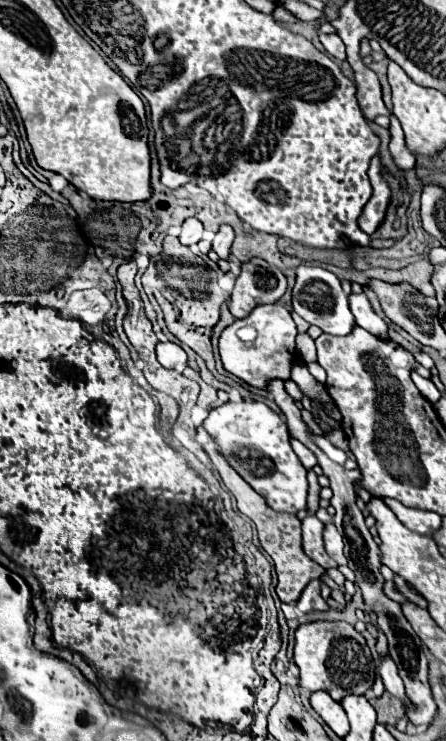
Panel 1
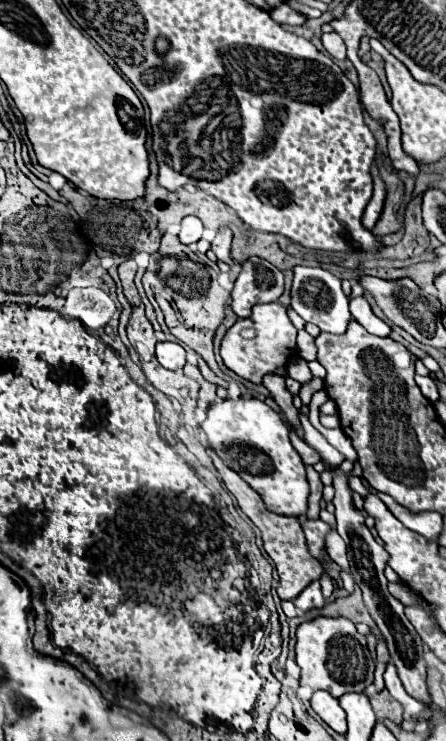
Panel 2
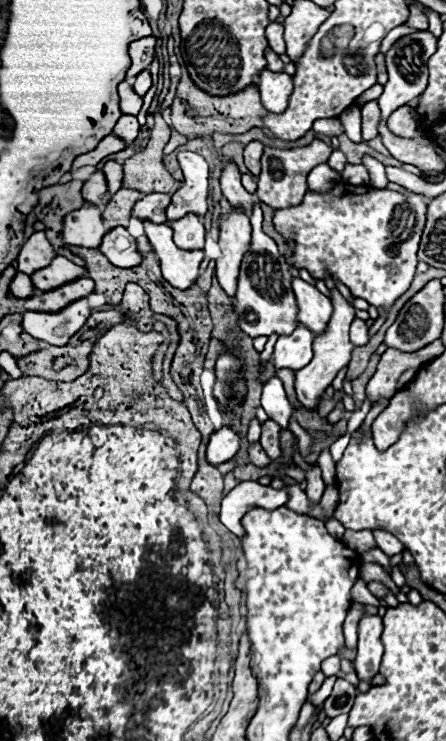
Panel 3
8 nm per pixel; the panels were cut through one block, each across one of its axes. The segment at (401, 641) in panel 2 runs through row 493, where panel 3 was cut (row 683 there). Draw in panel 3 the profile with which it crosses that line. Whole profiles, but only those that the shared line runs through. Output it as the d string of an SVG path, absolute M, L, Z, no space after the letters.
M338 678L332 688L332 694L324 702L324 714L328 718L336 718L338 714L348 714L354 704L354 696L356 696L356 688L344 678Z

